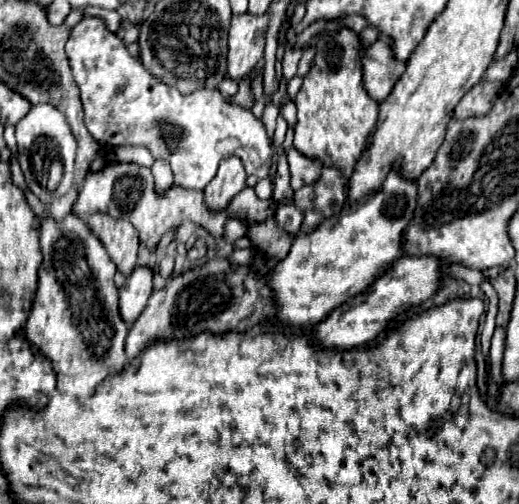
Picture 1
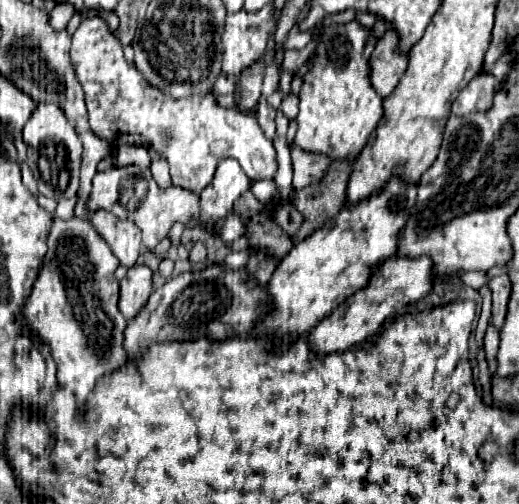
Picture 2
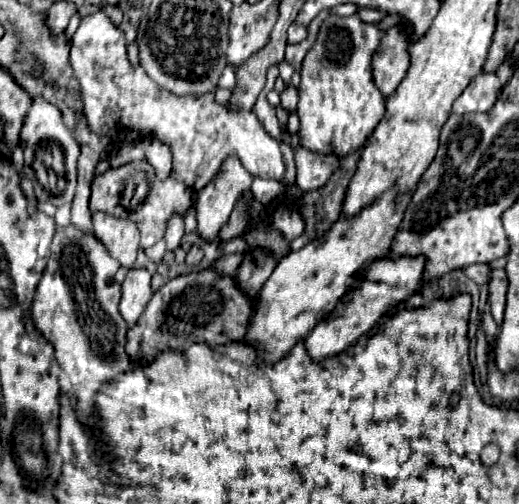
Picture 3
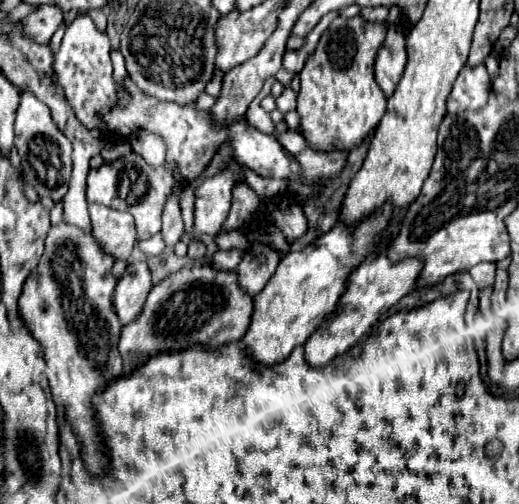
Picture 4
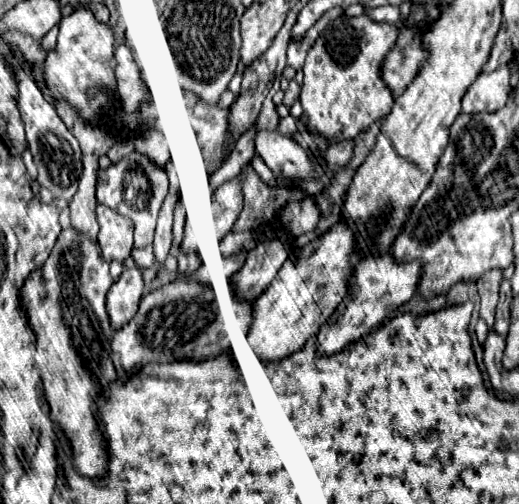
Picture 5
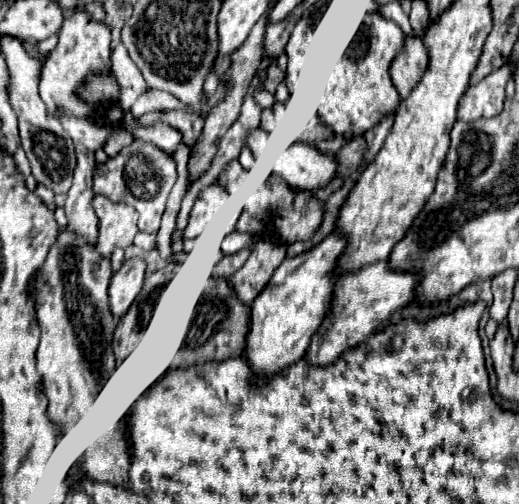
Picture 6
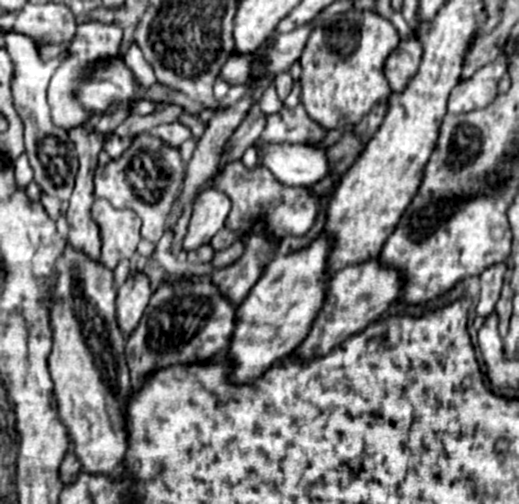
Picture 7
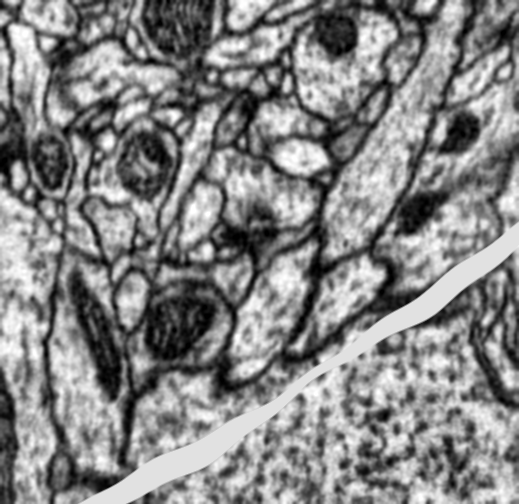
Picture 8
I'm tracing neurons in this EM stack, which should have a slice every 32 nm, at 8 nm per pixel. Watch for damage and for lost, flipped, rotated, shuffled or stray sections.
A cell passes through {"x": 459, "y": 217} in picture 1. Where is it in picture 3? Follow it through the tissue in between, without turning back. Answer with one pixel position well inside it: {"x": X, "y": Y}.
{"x": 485, "y": 160}

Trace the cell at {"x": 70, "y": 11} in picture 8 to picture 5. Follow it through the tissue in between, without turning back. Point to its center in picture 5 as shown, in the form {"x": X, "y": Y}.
{"x": 35, "y": 16}

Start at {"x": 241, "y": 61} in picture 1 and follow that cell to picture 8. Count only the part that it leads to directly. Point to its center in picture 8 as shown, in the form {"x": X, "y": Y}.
{"x": 248, "y": 2}

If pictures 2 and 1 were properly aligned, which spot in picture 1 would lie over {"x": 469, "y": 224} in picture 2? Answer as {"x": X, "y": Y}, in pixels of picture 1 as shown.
{"x": 468, "y": 225}

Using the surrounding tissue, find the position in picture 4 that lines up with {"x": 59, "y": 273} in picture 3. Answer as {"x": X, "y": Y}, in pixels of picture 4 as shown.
{"x": 47, "y": 269}

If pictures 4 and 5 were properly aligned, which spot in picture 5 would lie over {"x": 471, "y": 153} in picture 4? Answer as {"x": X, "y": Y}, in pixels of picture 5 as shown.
{"x": 483, "y": 151}

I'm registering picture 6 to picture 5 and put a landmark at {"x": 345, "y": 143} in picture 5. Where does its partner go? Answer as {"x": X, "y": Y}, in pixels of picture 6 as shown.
{"x": 353, "y": 146}

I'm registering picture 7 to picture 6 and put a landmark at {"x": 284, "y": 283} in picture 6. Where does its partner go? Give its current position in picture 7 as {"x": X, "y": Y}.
{"x": 282, "y": 277}

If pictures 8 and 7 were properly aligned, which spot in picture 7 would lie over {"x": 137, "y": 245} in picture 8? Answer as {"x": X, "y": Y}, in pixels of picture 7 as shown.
{"x": 139, "y": 249}

